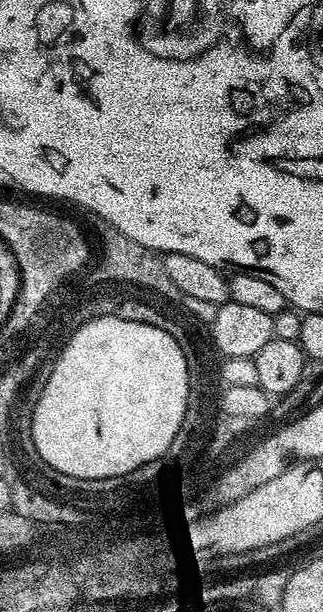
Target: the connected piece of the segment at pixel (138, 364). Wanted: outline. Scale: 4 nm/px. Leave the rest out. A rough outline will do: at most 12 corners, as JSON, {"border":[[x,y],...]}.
{"border":[[169,332],[77,336],[34,445],[79,479],[159,458],[188,408]]}

